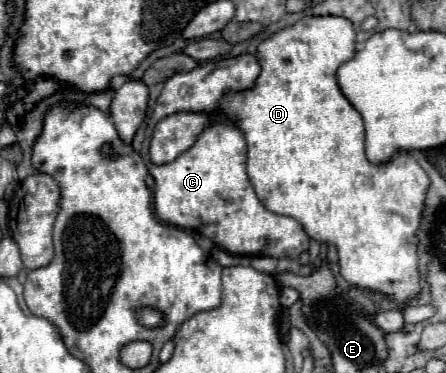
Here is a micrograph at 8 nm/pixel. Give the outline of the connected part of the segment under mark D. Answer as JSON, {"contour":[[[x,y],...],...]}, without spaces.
{"contour":[[[304,17],[300,19],[296,25],[286,27],[278,33],[274,33],[270,39],[262,41],[258,45],[258,61],[262,67],[260,77],[256,79],[256,87],[248,89],[248,91],[240,91],[240,93],[230,93],[224,97],[222,101],[222,111],[226,115],[230,115],[230,119],[238,125],[238,129],[244,133],[246,143],[248,143],[248,171],[250,171],[250,183],[258,195],[258,199],[264,203],[266,209],[270,209],[272,213],[278,215],[288,215],[294,217],[304,231],[314,239],[314,241],[324,241],[324,243],[332,243],[338,249],[338,265],[340,265],[340,275],[352,283],[358,289],[368,289],[368,291],[378,291],[382,295],[386,295],[388,299],[396,301],[396,303],[404,303],[408,299],[414,299],[420,295],[420,273],[418,273],[418,237],[416,231],[420,227],[420,217],[424,213],[424,201],[426,201],[426,191],[430,187],[430,179],[424,173],[424,169],[414,161],[414,157],[406,151],[400,151],[396,157],[392,157],[392,161],[384,163],[384,165],[372,165],[366,155],[364,155],[364,123],[360,113],[350,105],[350,101],[342,95],[338,83],[336,83],[336,69],[354,57],[356,49],[354,49],[354,41],[356,41],[356,33],[354,27],[348,19],[344,17]]]}

